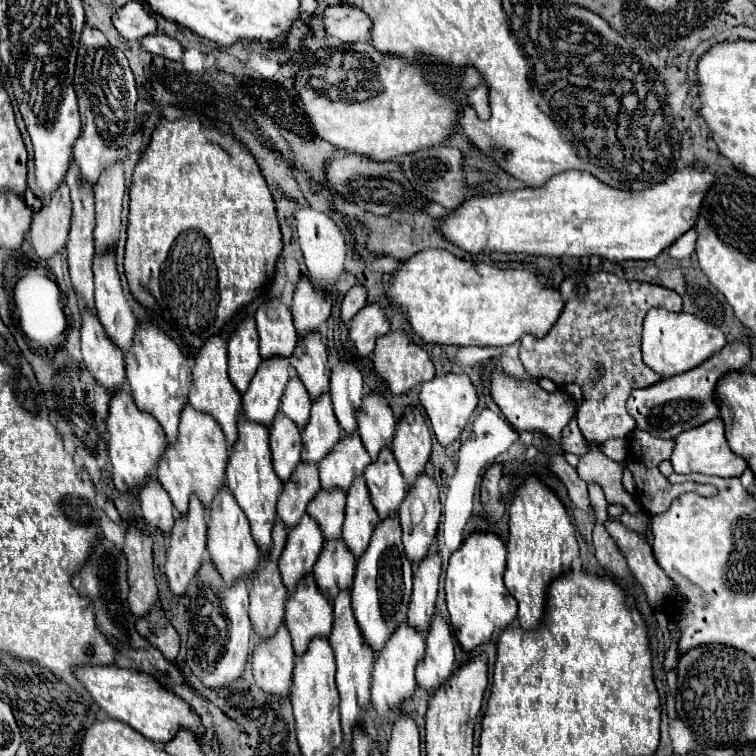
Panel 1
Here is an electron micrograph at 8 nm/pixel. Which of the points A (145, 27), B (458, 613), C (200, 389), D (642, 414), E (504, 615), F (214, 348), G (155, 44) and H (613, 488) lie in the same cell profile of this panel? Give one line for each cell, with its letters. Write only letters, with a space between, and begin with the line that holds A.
A
B E
C F
D
G
H

